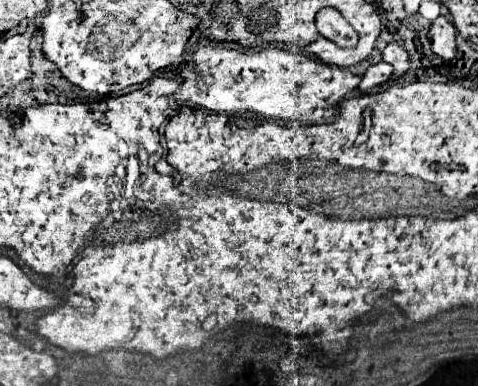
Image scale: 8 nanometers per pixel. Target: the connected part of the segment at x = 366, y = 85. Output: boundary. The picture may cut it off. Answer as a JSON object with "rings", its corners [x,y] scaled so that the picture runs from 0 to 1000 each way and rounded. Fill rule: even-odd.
{"rings":[[[793,161],[793,166],[776,166],[768,176],[768,187],[755,197],[755,212],[751,212],[751,233],[759,244],[772,244],[780,233],[789,233],[793,223],[801,223],[822,192],[822,171],[810,166],[810,161]]]}

